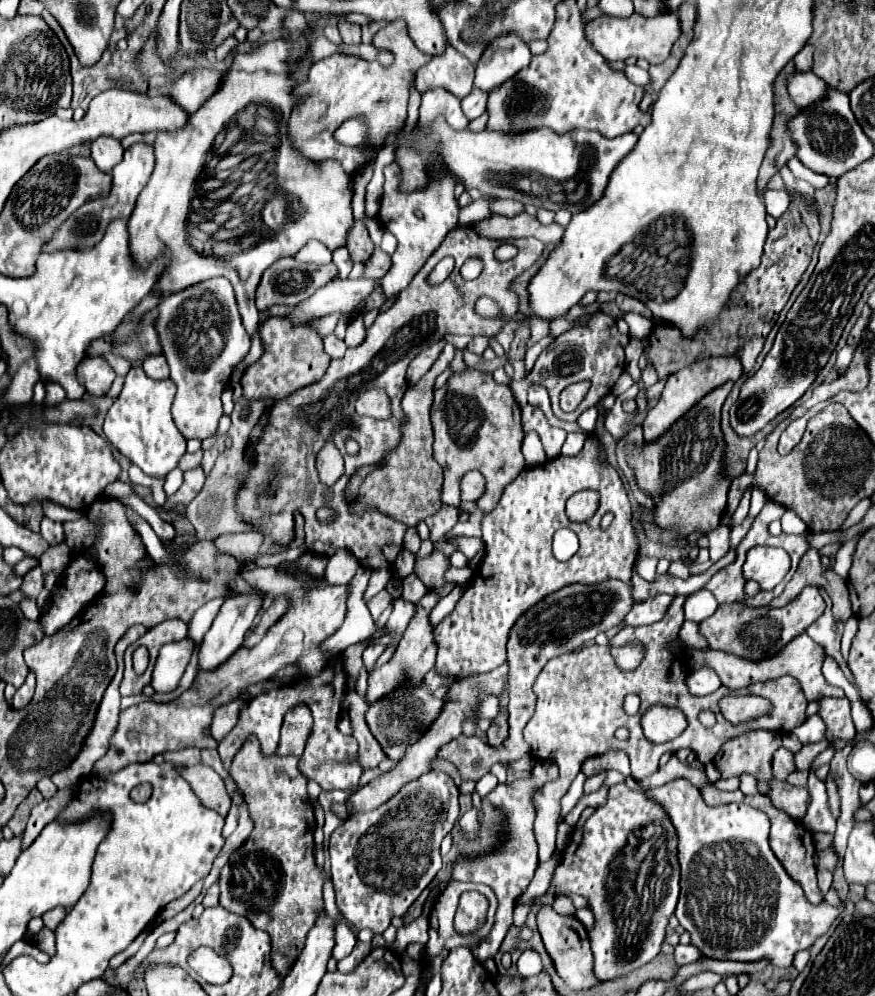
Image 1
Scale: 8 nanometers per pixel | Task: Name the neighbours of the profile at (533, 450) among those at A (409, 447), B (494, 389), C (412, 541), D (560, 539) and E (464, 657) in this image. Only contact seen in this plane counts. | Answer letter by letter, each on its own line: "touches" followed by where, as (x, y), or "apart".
A: apart
B: touches (521, 450)
C: apart
D: apart
E: touches (537, 464)

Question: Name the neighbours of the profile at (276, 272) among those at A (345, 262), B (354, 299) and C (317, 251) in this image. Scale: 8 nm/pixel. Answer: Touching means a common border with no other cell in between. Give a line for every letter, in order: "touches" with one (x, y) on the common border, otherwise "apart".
A: touches (337, 268)
B: touches (314, 292)
C: touches (310, 262)

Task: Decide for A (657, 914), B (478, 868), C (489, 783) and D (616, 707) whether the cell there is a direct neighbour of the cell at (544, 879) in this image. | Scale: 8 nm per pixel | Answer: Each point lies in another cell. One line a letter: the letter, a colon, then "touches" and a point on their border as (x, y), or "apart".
A: touches (555, 870)
B: touches (527, 886)
C: apart
D: touches (549, 858)

